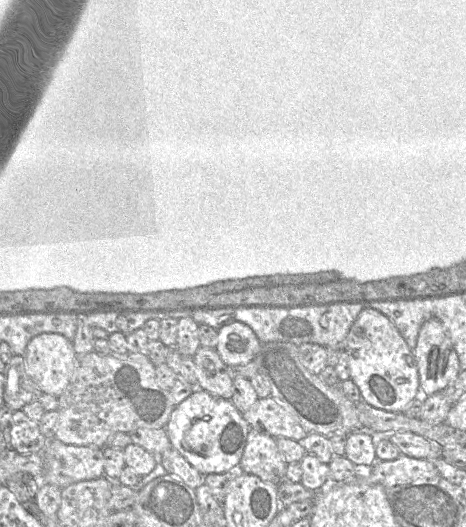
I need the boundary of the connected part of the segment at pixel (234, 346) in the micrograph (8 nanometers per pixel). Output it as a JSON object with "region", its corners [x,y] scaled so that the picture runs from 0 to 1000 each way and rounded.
{"region":[[[500,611],[466,626],[459,664],[491,696],[526,693],[549,679],[562,651],[543,626],[519,611]]]}

